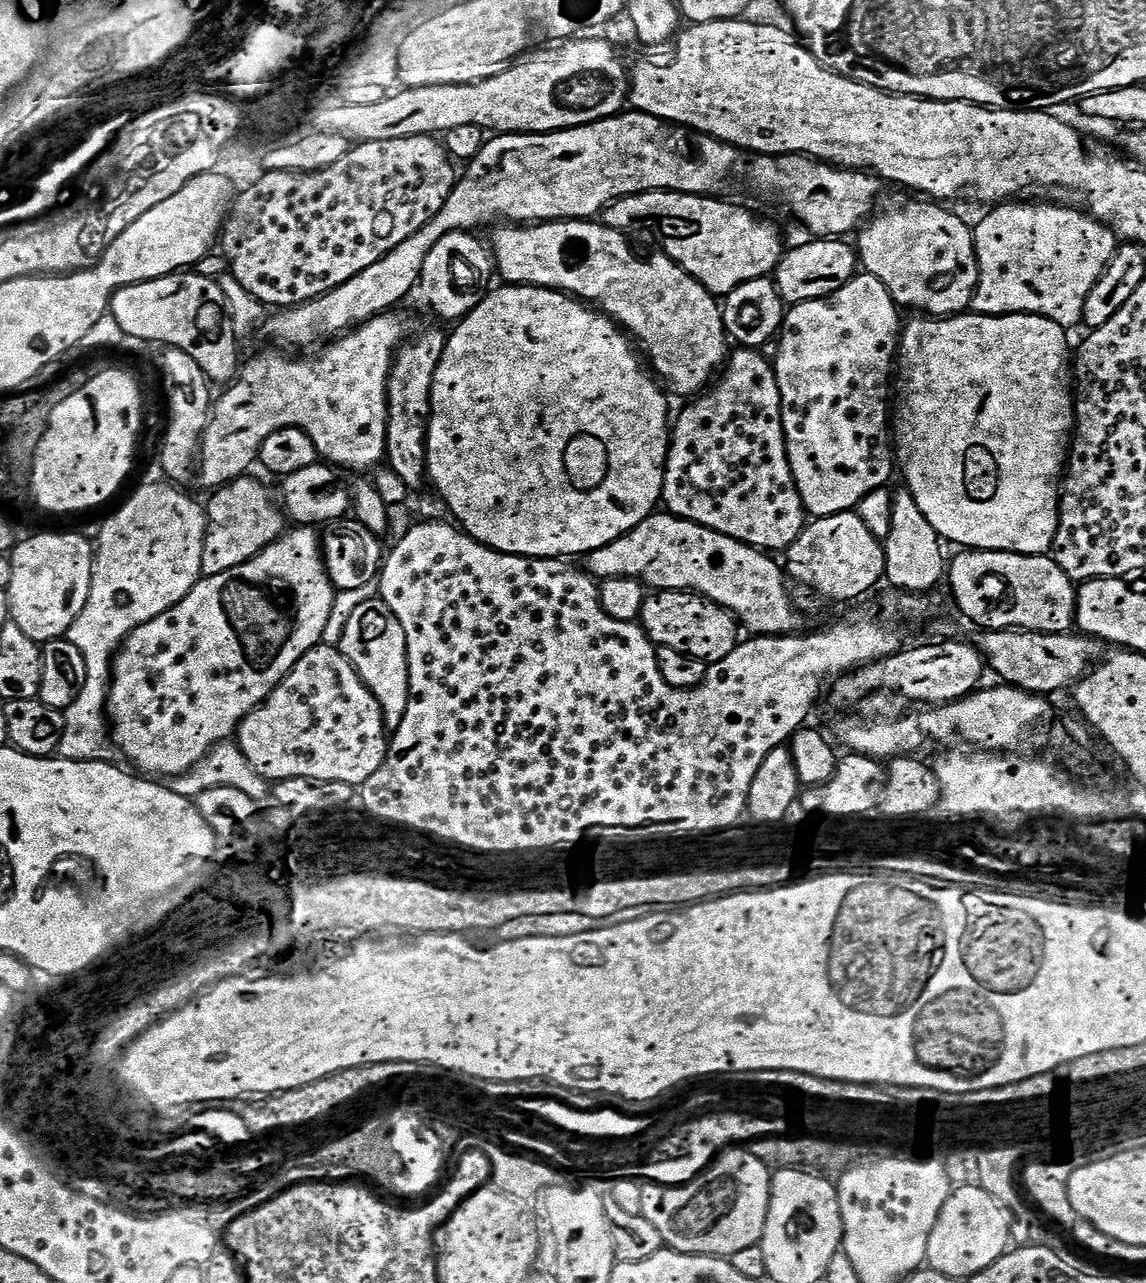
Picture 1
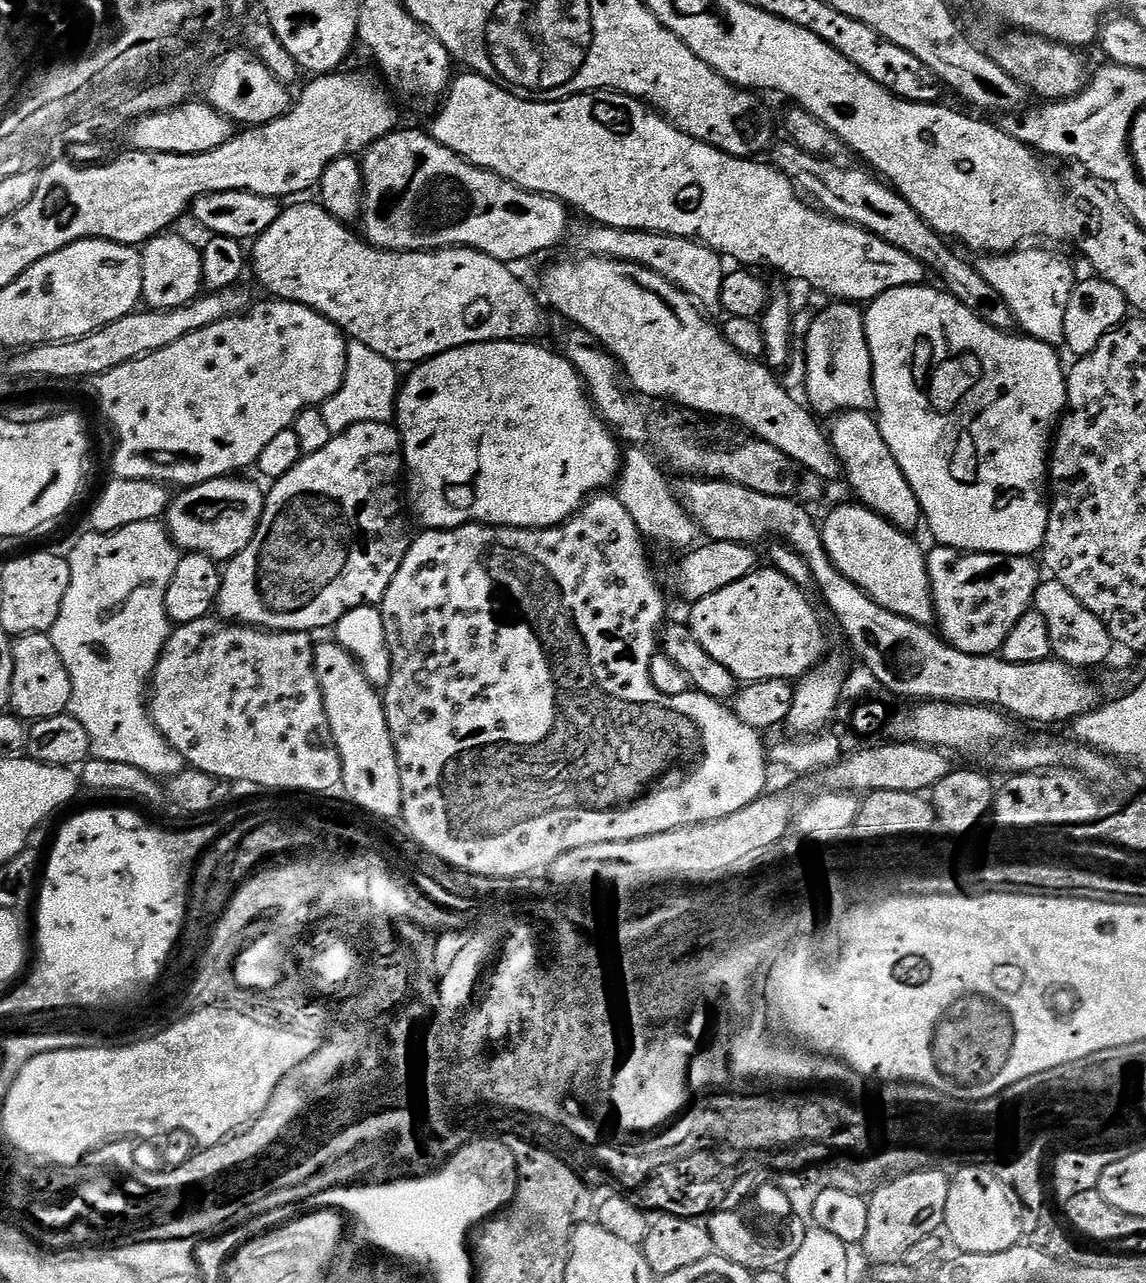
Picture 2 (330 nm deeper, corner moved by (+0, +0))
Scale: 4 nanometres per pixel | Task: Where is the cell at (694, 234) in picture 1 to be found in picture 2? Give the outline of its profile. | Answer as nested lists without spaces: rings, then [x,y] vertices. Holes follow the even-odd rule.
[[[397,130],[382,137],[363,153],[362,171],[363,235],[372,247],[387,252],[437,252],[440,248],[473,248],[482,254],[490,254],[490,258],[495,260],[513,262],[562,243],[568,232],[570,209],[567,204],[552,196],[528,192],[496,172],[488,172],[477,164],[471,164],[457,152],[451,152],[438,143],[427,131]]]

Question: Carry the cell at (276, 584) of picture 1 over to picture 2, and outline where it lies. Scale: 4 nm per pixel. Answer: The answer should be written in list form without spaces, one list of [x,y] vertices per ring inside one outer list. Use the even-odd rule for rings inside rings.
[[[362,422],[350,426],[346,431],[333,435],[332,441],[323,448],[318,450],[318,454],[310,454],[304,456],[294,466],[294,470],[290,470],[290,474],[286,474],[281,480],[275,481],[266,492],[266,499],[264,501],[264,513],[260,519],[258,530],[254,534],[254,538],[246,546],[246,550],[242,550],[233,559],[227,561],[226,567],[222,572],[222,579],[220,581],[220,599],[218,601],[218,612],[225,621],[235,622],[237,624],[246,624],[254,628],[263,628],[270,632],[306,632],[309,634],[315,633],[315,628],[328,628],[331,629],[337,624],[346,613],[355,608],[367,608],[369,606],[379,605],[383,600],[386,590],[390,590],[390,582],[394,582],[394,574],[398,574],[398,566],[402,566],[402,558],[406,558],[408,553],[408,545],[410,543],[410,535],[408,536],[408,520],[404,517],[404,508],[406,512],[406,504],[402,499],[402,481],[406,476],[406,465],[404,463],[404,443],[400,440],[400,433],[392,424],[379,424],[378,422]]]

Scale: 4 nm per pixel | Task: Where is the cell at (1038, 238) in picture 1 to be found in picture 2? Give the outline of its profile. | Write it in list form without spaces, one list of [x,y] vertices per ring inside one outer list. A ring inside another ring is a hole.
[[[1024,246],[1015,252],[988,254],[979,261],[978,267],[982,278],[1006,298],[1006,306],[1014,310],[1019,331],[1026,336],[1033,336],[1053,346],[1064,344],[1066,326],[1066,306],[1070,294],[1076,288],[1078,275],[1068,260],[1063,260],[1056,252],[1047,252],[1044,248]]]

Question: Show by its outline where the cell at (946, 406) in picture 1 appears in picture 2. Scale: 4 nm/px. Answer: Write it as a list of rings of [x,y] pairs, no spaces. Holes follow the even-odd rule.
[[[924,284],[902,286],[886,290],[886,294],[877,296],[867,305],[864,312],[866,322],[866,338],[872,355],[872,377],[876,391],[875,415],[882,430],[882,438],[886,438],[886,446],[890,446],[890,454],[898,462],[902,474],[906,474],[906,482],[914,490],[920,503],[926,528],[932,531],[937,545],[945,548],[956,548],[959,552],[993,552],[999,556],[1032,556],[1039,553],[1044,546],[1044,535],[1048,529],[1048,510],[1050,496],[1046,489],[1050,484],[1050,445],[1054,440],[1054,429],[1063,417],[1068,403],[1068,381],[1066,364],[1060,361],[1055,347],[1033,336],[999,332],[994,326],[982,322],[962,302],[958,302],[939,287],[928,288]]]

